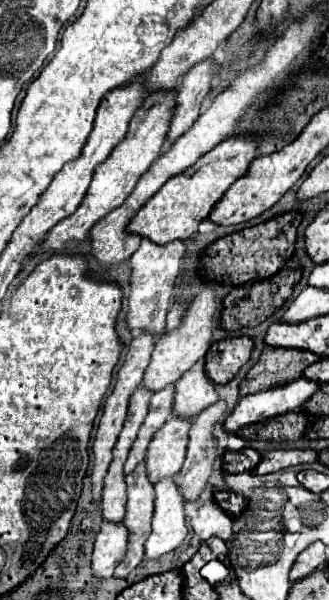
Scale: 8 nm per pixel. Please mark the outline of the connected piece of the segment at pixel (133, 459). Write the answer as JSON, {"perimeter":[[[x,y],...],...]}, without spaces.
{"perimeter":[[[166,386],[160,392],[154,392],[148,404],[148,416],[144,418],[138,438],[130,450],[130,456],[124,466],[124,474],[130,474],[144,458],[146,458],[146,448],[158,428],[172,416],[172,386]]]}

